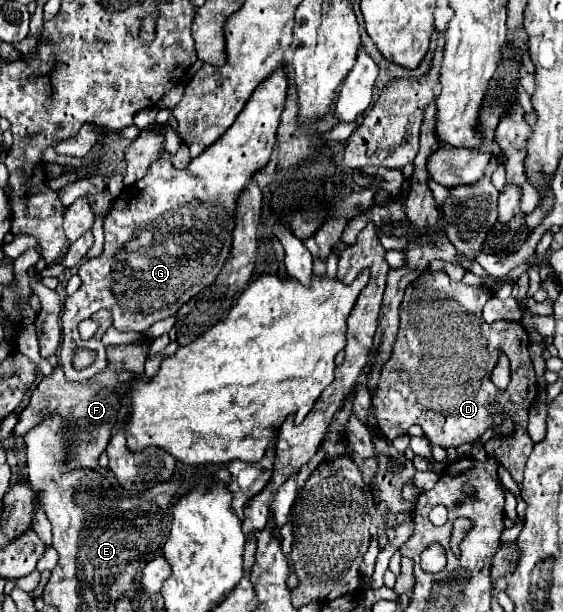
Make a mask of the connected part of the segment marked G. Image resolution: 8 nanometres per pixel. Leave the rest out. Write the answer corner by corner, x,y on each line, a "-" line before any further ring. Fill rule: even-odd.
278,67
248,99
244,111
236,117
234,125
202,155
194,157
186,169
172,167
170,161
160,159
156,161
148,175
134,183
134,187
126,187
122,197
118,195
114,201
112,211
104,219
104,253
98,259
84,261
78,267
78,275
82,277
80,289
66,297
64,315
62,315
62,345
60,345
60,365
70,381
90,379
92,375
100,373
106,365
106,349
102,343
84,343
78,333
78,323
88,319
92,313
100,309
112,311
112,321
118,331
134,331
142,333
150,329
156,321
174,315
184,303
196,297
204,287
212,285
216,275
220,273
222,265
230,257
232,247
232,229
234,229
234,215
236,215
236,199
246,187
246,183
268,163
272,155
272,147
276,141
276,129
280,123
280,115
284,109
284,99
288,91
286,71
-
78,349
90,349
96,353
96,359
86,369
74,367
74,353

